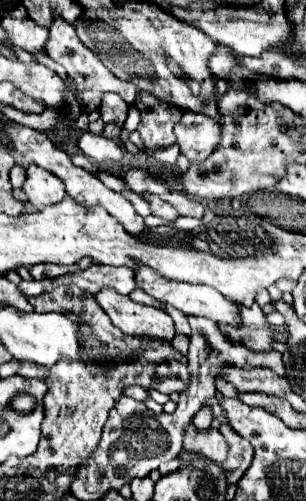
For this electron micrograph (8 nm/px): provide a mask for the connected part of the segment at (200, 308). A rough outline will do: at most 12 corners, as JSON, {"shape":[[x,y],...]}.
{"shape":[[140,266],[136,286],[184,314],[236,324],[238,310],[204,284]]}

